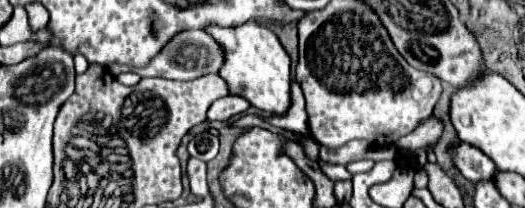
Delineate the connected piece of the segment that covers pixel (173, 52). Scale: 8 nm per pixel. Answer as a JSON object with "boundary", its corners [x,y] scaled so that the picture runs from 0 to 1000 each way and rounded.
{"boundary":[[[354,144],[335,163],[309,250],[274,327],[236,327],[236,346],[259,346],[267,365],[305,365],[328,385],[366,385],[400,346],[415,346],[427,317],[427,231],[404,192],[389,144]]]}

